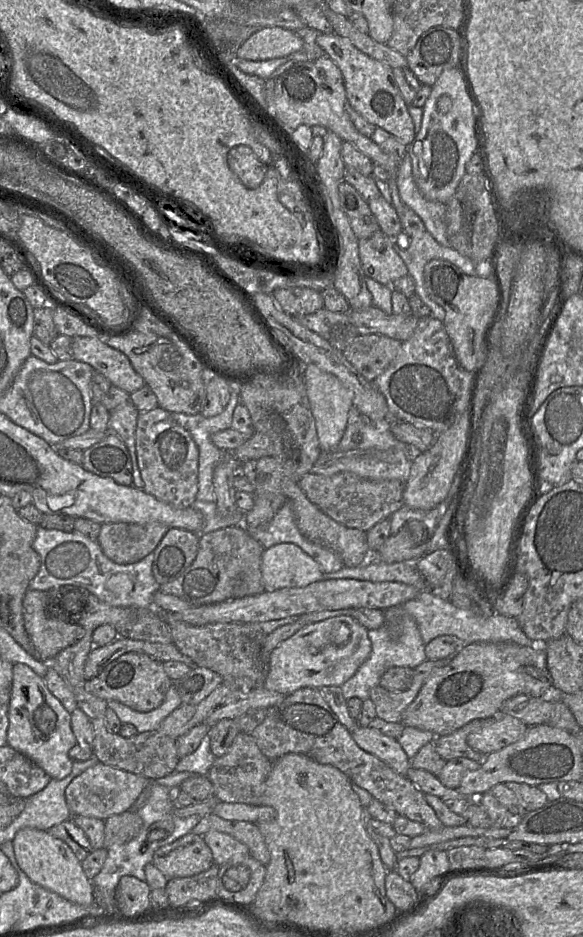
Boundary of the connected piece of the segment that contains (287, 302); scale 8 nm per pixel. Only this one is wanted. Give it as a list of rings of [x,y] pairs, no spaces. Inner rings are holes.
[[[281,288],[272,296],[280,309],[292,317],[312,314],[324,307],[322,293],[312,288]]]

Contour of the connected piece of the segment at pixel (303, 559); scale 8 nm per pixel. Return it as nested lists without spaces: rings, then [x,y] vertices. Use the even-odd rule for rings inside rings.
[[[280,543],[264,549],[261,573],[265,591],[306,587],[323,580],[322,567],[299,546]]]

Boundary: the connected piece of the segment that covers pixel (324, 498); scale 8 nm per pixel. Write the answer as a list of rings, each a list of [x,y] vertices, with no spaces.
[[[340,472],[331,476],[306,473],[299,486],[308,499],[324,513],[349,528],[368,531],[376,523],[389,518],[403,503],[405,483],[398,480],[371,481],[350,472]]]

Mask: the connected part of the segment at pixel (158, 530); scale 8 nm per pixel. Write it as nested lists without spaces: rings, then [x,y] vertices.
[[[160,522],[102,524],[97,539],[104,554],[118,564],[132,564],[154,552],[170,528]]]

